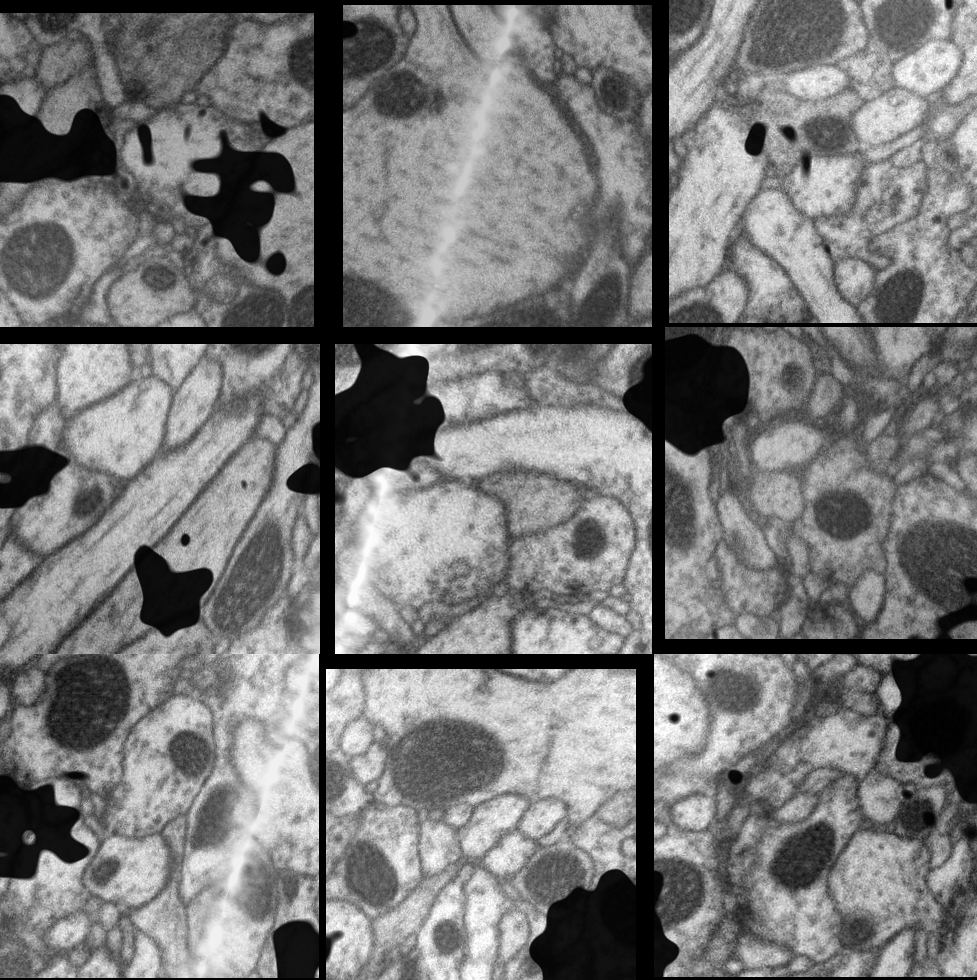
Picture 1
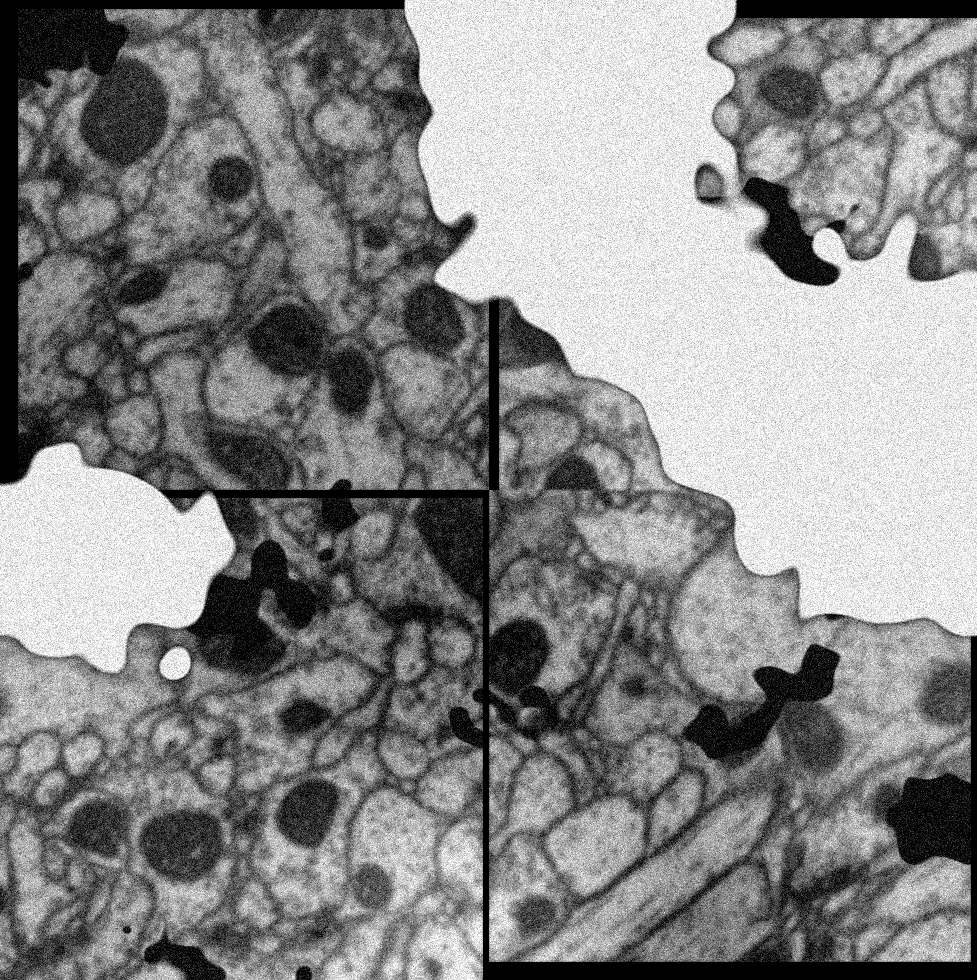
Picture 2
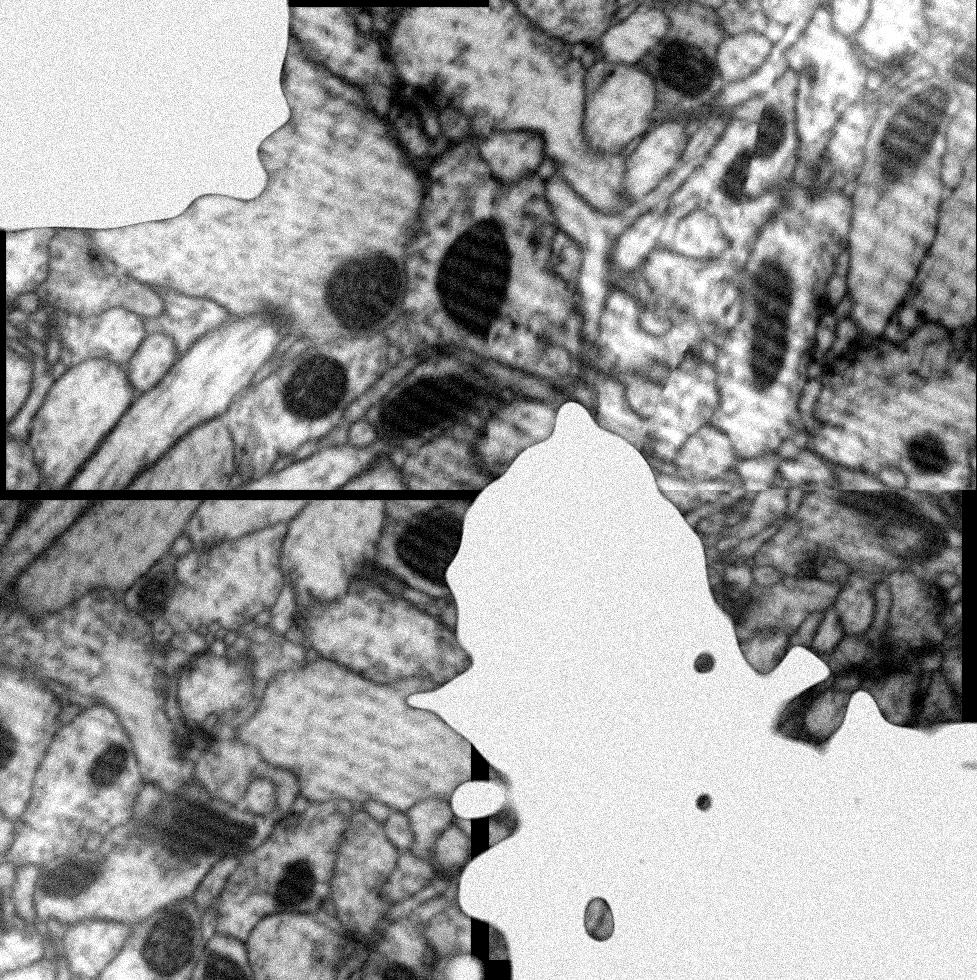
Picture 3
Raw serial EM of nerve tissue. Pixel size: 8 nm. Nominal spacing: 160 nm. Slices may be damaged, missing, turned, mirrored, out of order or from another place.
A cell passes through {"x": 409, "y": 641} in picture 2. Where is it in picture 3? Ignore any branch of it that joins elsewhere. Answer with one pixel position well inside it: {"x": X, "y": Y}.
{"x": 828, "y": 635}

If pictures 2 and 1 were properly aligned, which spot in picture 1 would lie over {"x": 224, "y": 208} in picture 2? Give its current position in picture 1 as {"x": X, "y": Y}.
{"x": 186, "y": 779}

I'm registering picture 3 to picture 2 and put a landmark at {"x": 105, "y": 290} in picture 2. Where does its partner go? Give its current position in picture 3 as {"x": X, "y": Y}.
{"x": 7, "y": 897}

